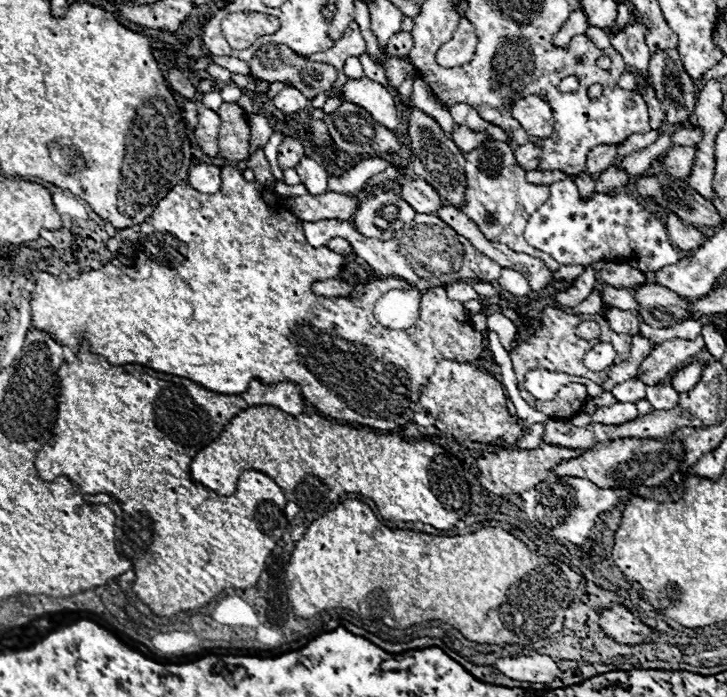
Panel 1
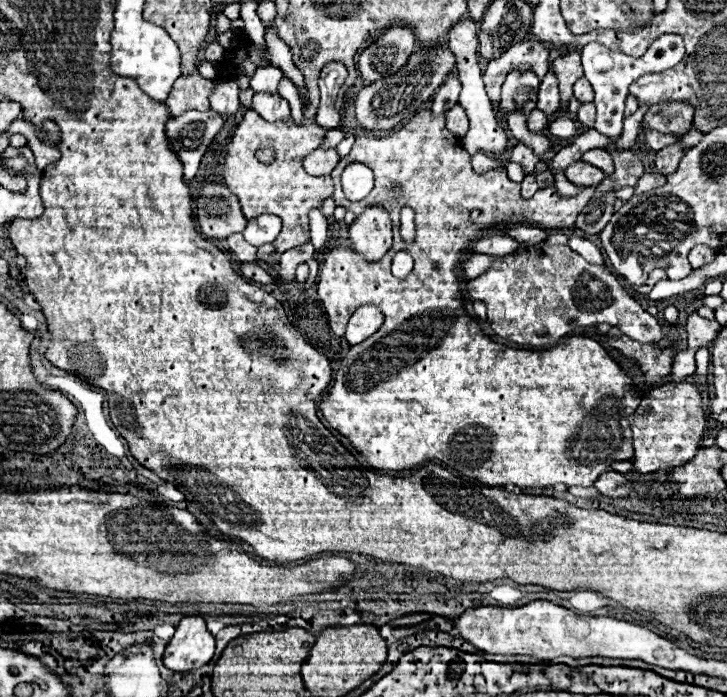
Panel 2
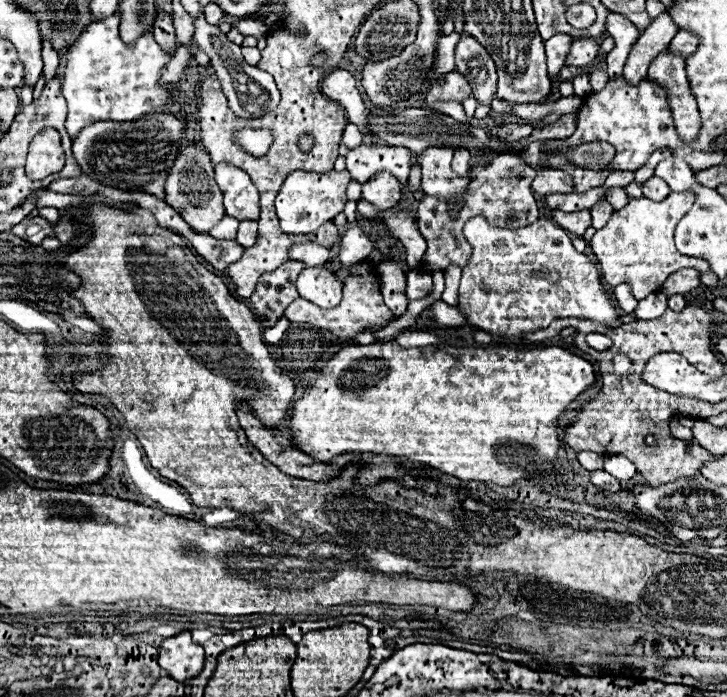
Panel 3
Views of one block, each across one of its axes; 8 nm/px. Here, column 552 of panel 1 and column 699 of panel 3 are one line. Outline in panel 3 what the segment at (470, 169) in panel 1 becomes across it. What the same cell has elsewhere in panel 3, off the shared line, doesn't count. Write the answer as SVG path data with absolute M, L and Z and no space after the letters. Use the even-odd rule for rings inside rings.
M670 192L670 196L666 196L666 200L662 202L638 198L630 200L630 204L624 206L620 212L614 212L610 222L590 240L592 254L600 264L600 272L606 284L616 288L626 282L630 284L632 296L636 300L642 300L648 294L660 290L664 280L682 268L696 268L700 272L708 272L710 264L706 260L680 256L672 240L678 220L692 208L692 204L694 194Z

